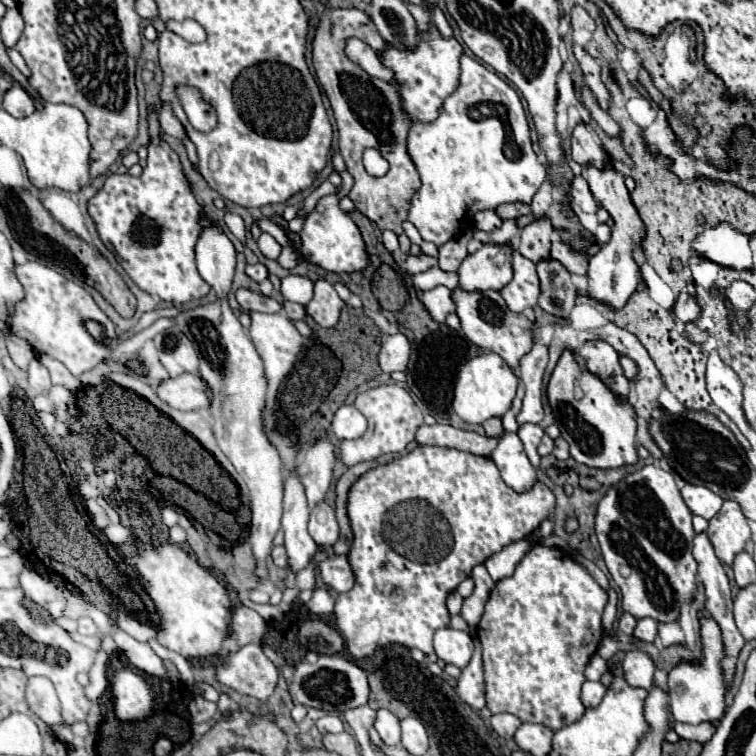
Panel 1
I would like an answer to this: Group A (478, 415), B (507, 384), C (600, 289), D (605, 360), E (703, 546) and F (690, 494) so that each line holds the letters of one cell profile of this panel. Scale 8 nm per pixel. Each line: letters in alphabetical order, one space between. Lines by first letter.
A B
C
D
E
F

